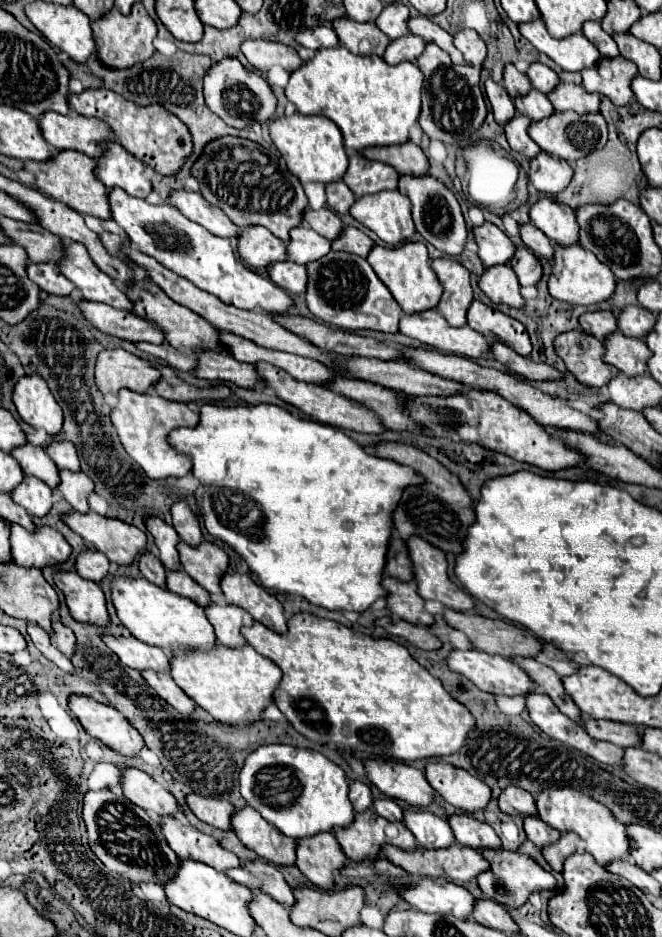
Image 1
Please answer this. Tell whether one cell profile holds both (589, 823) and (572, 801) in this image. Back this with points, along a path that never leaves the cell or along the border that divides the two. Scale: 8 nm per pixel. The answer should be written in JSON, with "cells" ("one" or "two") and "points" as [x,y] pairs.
{"cells":"one","points":[[573,817]]}

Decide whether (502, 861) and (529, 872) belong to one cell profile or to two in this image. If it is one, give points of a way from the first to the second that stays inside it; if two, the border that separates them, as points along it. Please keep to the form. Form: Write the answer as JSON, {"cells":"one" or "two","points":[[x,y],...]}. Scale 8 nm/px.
{"cells":"one","points":[[514,873]]}

